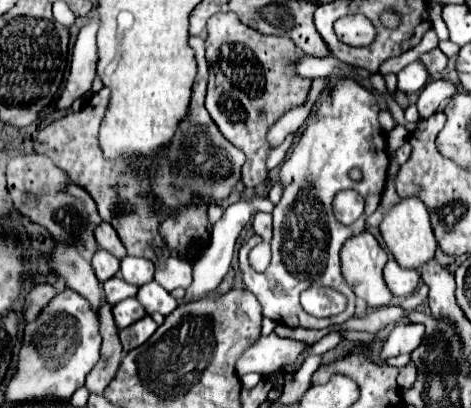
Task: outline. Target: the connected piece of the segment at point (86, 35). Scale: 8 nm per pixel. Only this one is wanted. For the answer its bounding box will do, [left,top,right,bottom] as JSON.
[57,16,99,110]

